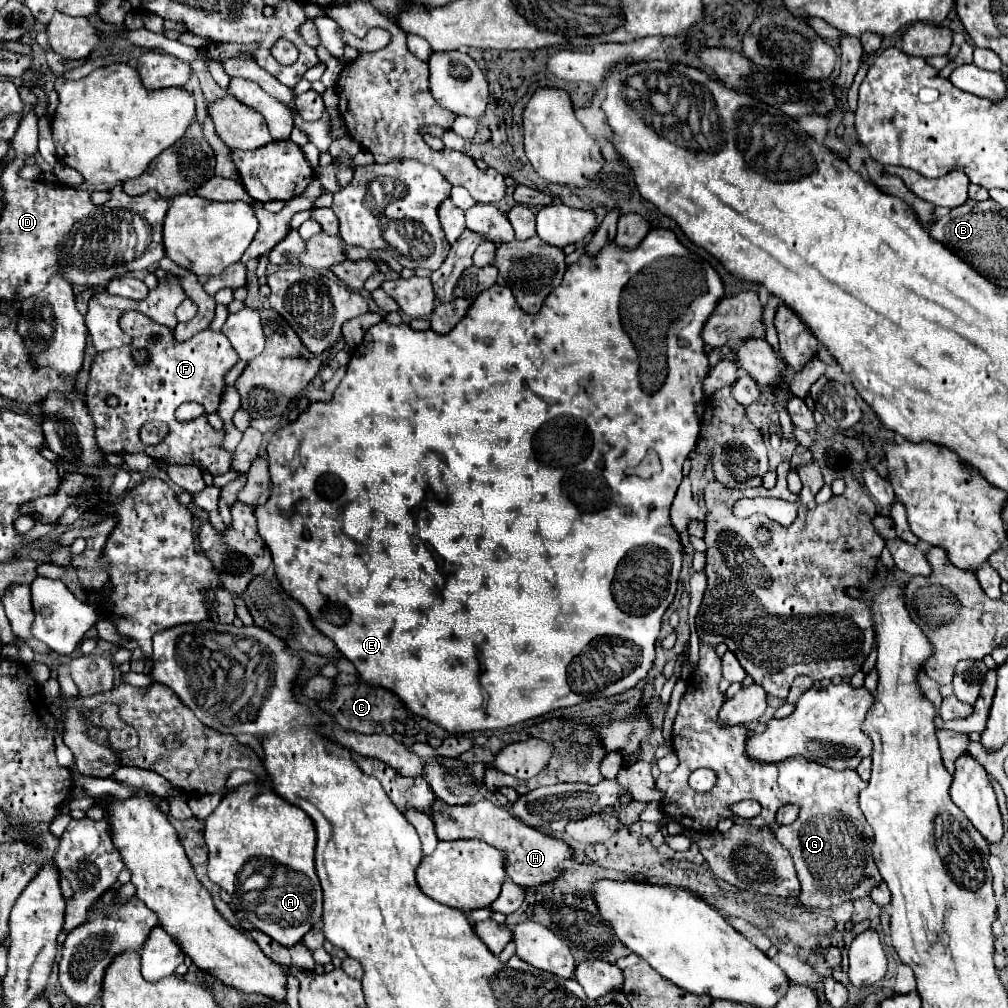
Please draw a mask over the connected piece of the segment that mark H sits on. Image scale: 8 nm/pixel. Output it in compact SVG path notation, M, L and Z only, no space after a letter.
M435 799L429 813L435 835L441 841L455 841L455 839L481 839L495 849L503 851L505 855L505 871L509 879L521 887L531 887L545 883L553 877L557 877L559 867L563 861L571 857L571 849L559 841L553 839L521 821L517 821L507 809L493 805L491 801L479 801L473 805L447 805L445 815L445 803L441 799Z

